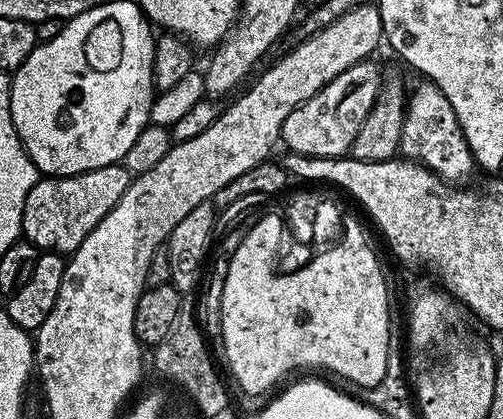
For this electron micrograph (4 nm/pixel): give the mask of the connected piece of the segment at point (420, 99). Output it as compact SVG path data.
M419 81L412 91L410 88L399 150L402 158L420 163L451 185L466 184L466 179L477 171L475 157L463 136L457 113L453 113L453 105L449 105L449 97L445 97L437 85L426 81Z

